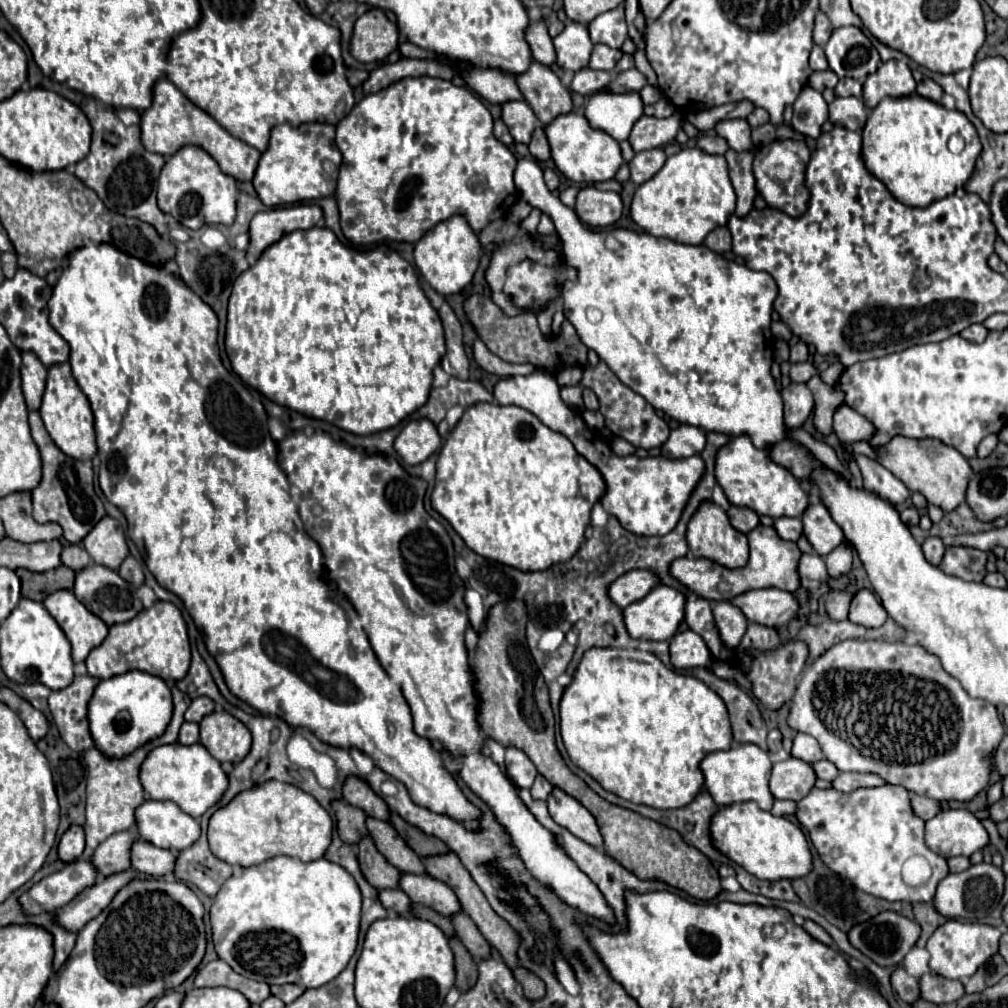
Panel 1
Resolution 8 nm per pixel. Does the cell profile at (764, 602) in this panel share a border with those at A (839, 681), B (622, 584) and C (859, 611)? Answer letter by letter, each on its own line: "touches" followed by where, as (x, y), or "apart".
A: apart
B: apart
C: apart

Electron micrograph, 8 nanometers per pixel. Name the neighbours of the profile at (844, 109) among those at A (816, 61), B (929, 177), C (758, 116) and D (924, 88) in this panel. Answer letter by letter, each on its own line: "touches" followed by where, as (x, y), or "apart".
A: apart
B: touches (866, 120)
C: apart
D: apart

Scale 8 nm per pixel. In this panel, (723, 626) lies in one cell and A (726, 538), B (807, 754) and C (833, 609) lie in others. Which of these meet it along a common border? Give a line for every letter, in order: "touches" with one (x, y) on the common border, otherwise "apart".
A: apart
B: apart
C: apart

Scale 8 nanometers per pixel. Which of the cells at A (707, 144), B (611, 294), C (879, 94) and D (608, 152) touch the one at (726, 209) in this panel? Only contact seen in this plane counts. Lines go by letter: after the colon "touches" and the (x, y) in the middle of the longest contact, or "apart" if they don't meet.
A: touches (705, 151)
B: touches (671, 239)
C: apart
D: apart

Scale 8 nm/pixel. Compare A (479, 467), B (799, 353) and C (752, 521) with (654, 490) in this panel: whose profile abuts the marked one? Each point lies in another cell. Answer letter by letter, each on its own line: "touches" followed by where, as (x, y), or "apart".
A: touches (565, 437)
B: apart
C: apart

